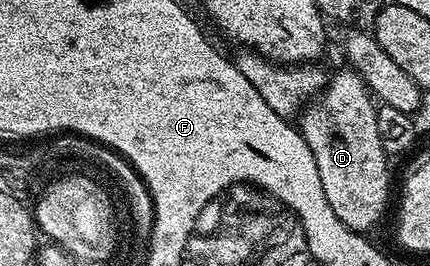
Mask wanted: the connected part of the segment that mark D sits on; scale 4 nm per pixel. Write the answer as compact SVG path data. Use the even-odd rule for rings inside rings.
M344 69L334 78L332 75L320 97L300 111L299 129L317 161L319 180L323 180L331 212L347 228L369 232L389 202L390 159L379 140L379 127L375 124L377 106L368 84L356 70Z

